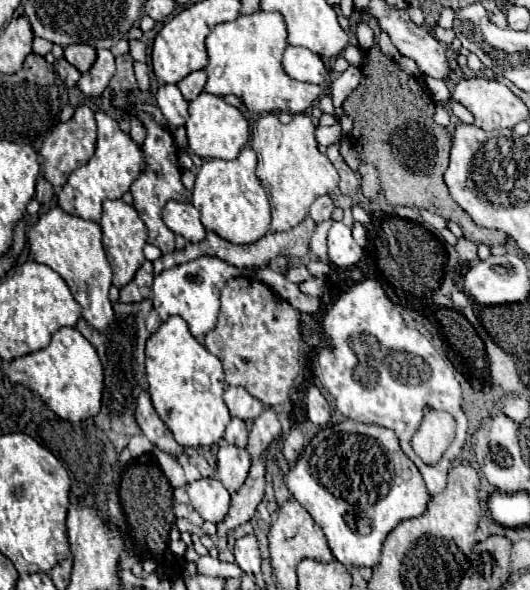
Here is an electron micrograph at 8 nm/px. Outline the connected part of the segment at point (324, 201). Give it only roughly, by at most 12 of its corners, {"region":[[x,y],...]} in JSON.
{"region":[[319,196],[309,216],[319,224],[331,220],[335,208],[331,196]]}

